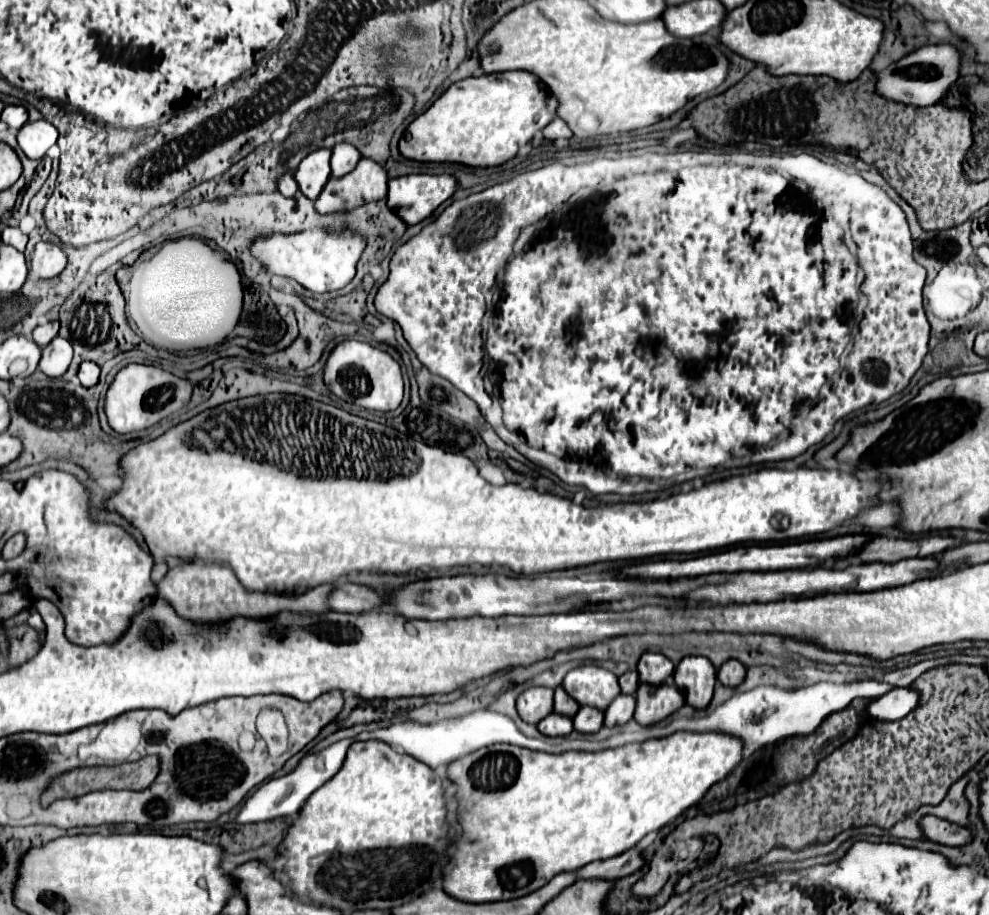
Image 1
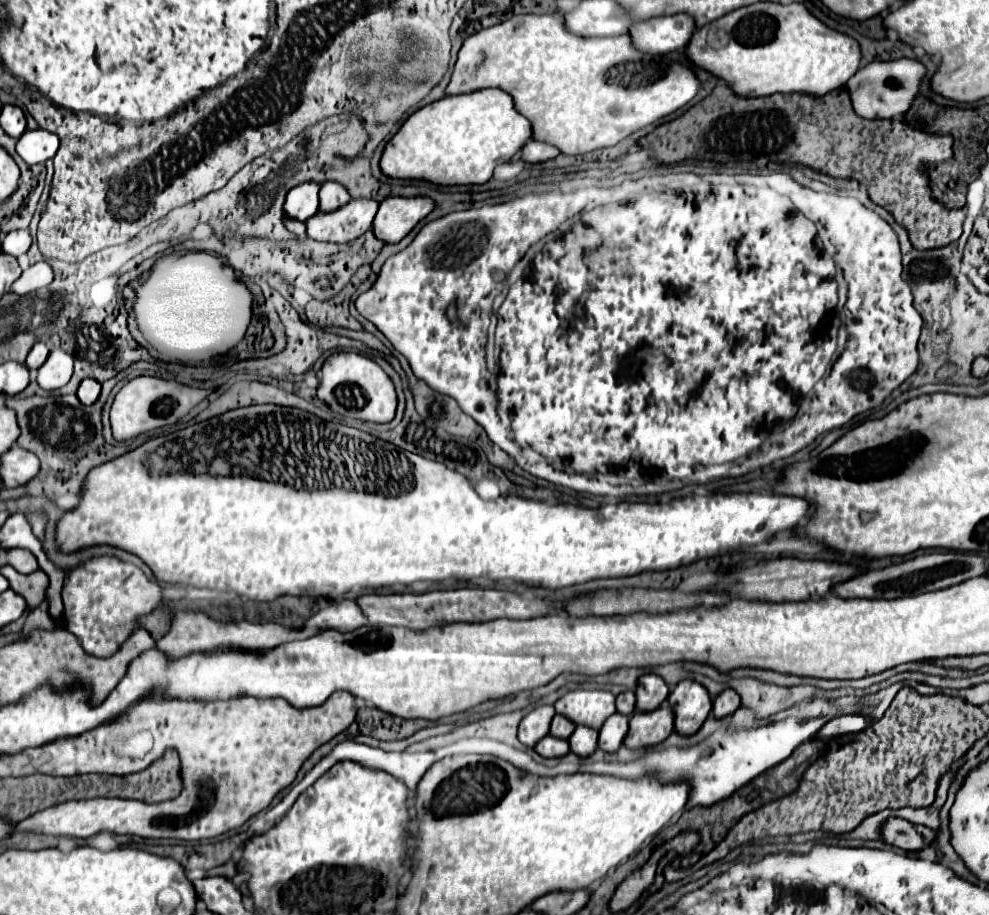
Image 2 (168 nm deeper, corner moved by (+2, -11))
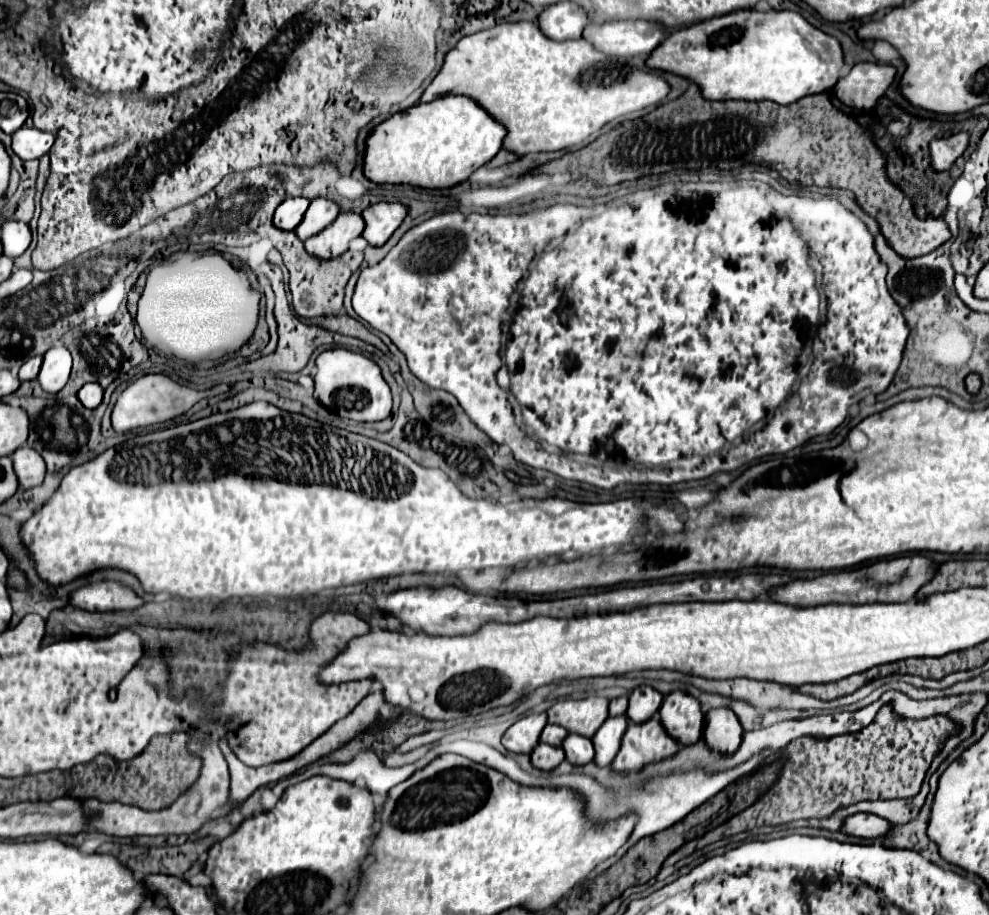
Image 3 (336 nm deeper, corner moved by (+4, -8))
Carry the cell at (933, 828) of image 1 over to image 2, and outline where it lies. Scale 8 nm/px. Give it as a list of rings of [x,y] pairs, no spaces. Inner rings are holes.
[[[892,818],[884,824],[882,836],[884,836],[884,842],[892,846],[898,846],[908,852],[916,852],[926,848],[936,838],[936,832],[920,824],[910,824],[908,820]]]

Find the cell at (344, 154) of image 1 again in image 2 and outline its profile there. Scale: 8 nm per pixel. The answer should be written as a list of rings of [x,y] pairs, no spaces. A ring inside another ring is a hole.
[[[326,180],[320,188],[320,210],[322,212],[332,212],[346,204],[350,200],[350,194],[344,184],[336,180]]]

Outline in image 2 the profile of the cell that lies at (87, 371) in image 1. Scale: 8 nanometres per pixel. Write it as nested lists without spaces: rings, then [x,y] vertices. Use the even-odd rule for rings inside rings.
[[[86,378],[82,380],[82,384],[78,386],[78,398],[82,404],[94,404],[100,396],[100,382],[92,380],[92,378]]]

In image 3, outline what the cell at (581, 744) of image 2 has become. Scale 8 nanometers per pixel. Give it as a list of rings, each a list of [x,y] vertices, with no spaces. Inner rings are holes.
[[[570,733],[566,741],[562,743],[562,749],[566,753],[566,761],[572,765],[586,765],[594,759],[594,747],[592,741],[580,735]]]

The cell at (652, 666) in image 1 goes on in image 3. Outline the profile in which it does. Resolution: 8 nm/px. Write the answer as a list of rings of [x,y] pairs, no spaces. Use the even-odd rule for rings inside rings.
[[[640,685],[636,687],[632,693],[630,693],[630,705],[628,705],[628,711],[626,711],[626,717],[632,721],[632,723],[638,723],[638,721],[648,721],[650,717],[656,715],[656,711],[660,709],[662,705],[662,695],[648,687],[648,685]]]

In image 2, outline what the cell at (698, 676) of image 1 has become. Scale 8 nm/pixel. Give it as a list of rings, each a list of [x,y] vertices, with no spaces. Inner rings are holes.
[[[692,678],[678,682],[670,692],[668,702],[676,712],[676,730],[684,732],[686,736],[698,732],[712,710],[712,698],[708,690]]]

